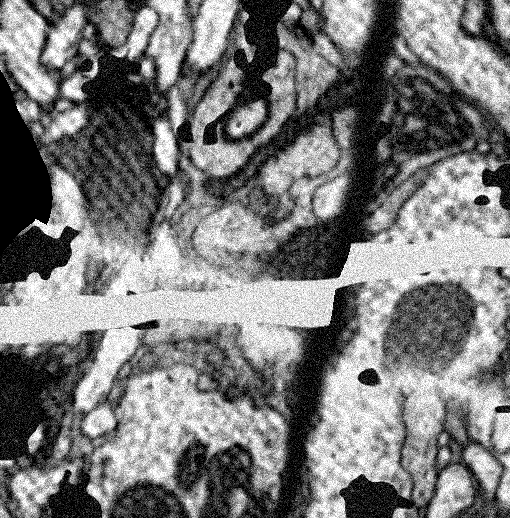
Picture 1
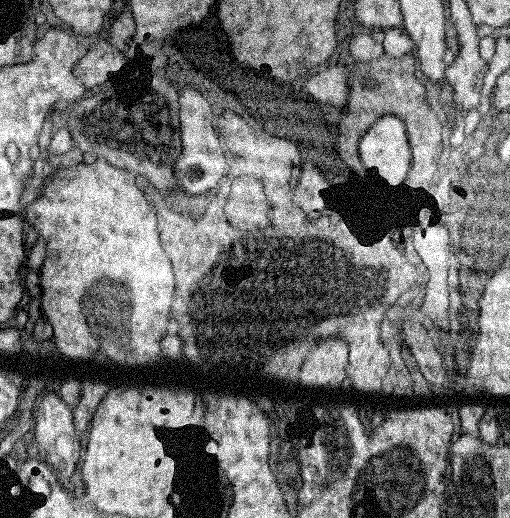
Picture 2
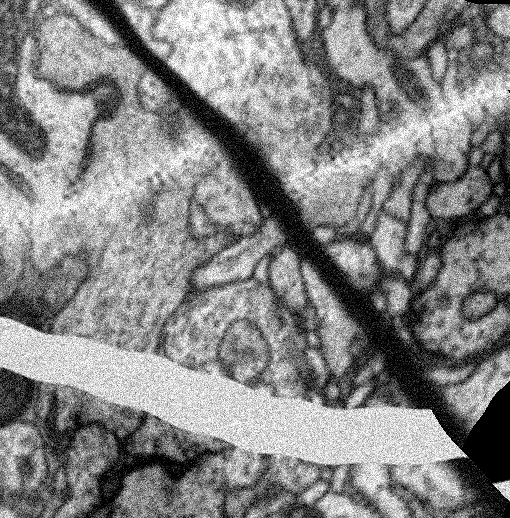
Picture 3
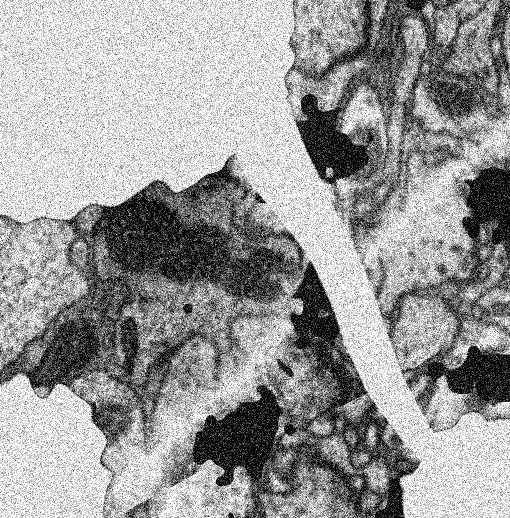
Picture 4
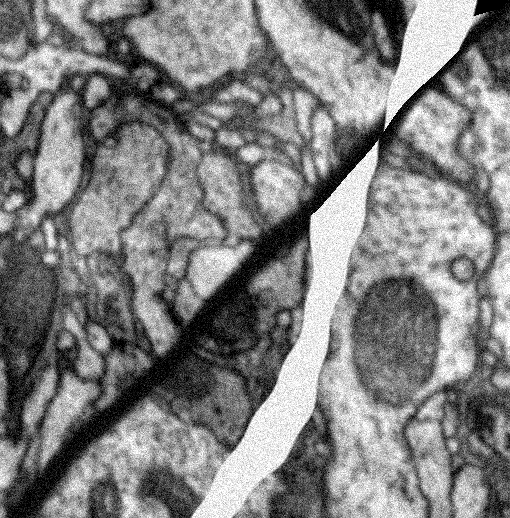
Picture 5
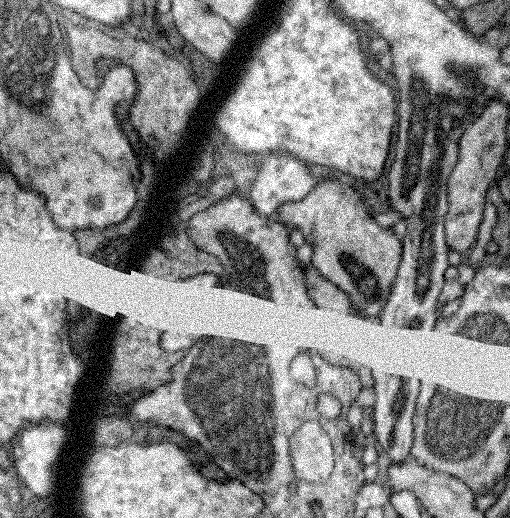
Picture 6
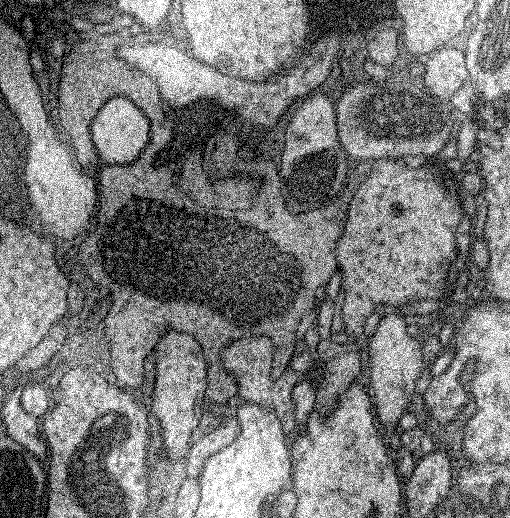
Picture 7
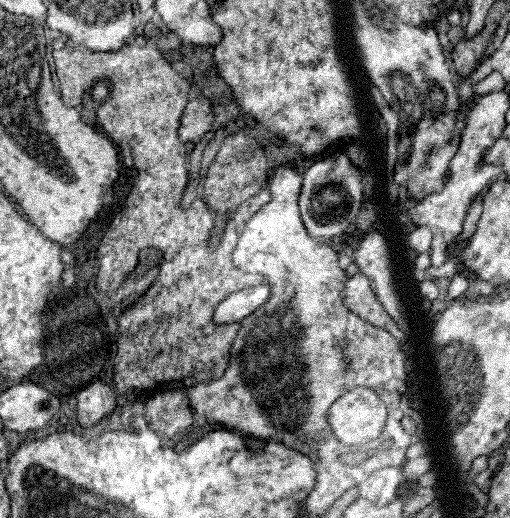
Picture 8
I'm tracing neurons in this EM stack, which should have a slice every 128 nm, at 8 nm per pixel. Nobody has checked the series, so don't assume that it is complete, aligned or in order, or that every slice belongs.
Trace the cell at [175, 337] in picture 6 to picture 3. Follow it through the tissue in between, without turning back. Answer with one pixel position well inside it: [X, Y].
[237, 261]

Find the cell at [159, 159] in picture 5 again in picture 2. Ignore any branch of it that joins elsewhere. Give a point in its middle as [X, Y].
[252, 314]

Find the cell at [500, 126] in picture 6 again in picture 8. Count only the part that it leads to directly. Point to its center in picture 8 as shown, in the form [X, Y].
[443, 213]

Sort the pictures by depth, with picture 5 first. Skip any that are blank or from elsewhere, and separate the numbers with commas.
5, 1, 2, 7, 4, 3, 8, 6

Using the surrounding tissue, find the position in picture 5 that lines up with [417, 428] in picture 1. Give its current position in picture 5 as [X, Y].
[427, 444]

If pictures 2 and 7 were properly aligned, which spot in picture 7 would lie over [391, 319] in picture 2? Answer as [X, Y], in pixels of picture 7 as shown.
[106, 289]

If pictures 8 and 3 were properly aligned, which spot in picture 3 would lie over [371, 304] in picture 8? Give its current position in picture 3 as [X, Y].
[290, 290]

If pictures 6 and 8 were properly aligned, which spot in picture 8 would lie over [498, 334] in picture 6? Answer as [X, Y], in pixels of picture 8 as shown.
[468, 365]

